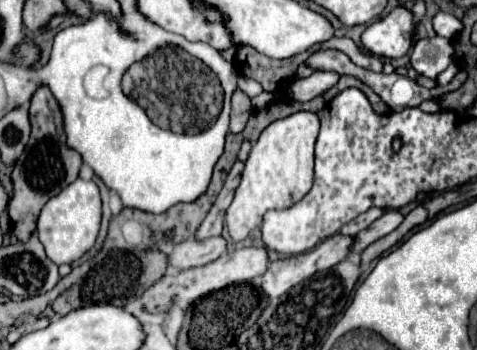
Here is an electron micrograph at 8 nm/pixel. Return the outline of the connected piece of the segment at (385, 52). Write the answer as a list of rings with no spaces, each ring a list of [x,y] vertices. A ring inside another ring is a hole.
[[[404,5],[392,9],[386,17],[374,21],[364,33],[364,47],[378,57],[404,57],[412,47],[412,37],[416,33],[414,15]]]

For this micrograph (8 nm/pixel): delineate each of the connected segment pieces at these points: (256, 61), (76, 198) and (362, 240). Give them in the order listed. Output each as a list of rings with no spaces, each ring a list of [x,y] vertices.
[[[240,45],[234,55],[234,65],[240,75],[258,81],[264,91],[274,91],[274,87],[288,87],[294,83],[294,73],[302,63],[306,63],[310,53],[302,53],[290,59],[270,59],[248,45]]]
[[[76,179],[66,189],[62,189],[56,197],[52,197],[38,219],[38,237],[44,245],[46,257],[50,257],[56,265],[68,263],[72,265],[84,253],[88,253],[98,237],[100,231],[100,217],[102,217],[102,203],[100,193],[94,181]]]
[[[388,209],[380,219],[376,219],[368,229],[360,231],[356,235],[356,243],[352,247],[352,251],[362,251],[366,249],[370,243],[378,241],[380,237],[392,233],[400,223],[404,221],[404,215],[398,211],[398,209]]]

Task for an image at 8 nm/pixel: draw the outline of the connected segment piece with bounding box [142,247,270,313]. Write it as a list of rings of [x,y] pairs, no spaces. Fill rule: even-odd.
[[[242,247],[236,251],[230,251],[222,257],[218,257],[216,261],[204,265],[204,267],[194,267],[194,269],[186,269],[178,275],[164,275],[158,283],[154,283],[146,293],[144,293],[144,307],[146,311],[154,313],[154,311],[168,311],[172,305],[192,305],[198,297],[208,295],[212,291],[224,289],[228,285],[234,283],[248,283],[256,277],[262,277],[268,269],[268,251],[266,247]]]

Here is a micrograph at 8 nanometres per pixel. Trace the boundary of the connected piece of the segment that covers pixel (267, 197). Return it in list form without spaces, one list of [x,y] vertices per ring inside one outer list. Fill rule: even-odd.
[[[298,111],[290,117],[270,123],[260,139],[254,143],[246,159],[242,181],[236,189],[234,201],[226,213],[226,225],[234,241],[244,241],[248,233],[262,225],[262,217],[270,209],[286,209],[298,203],[312,189],[314,141],[318,137],[320,121],[316,113]]]

